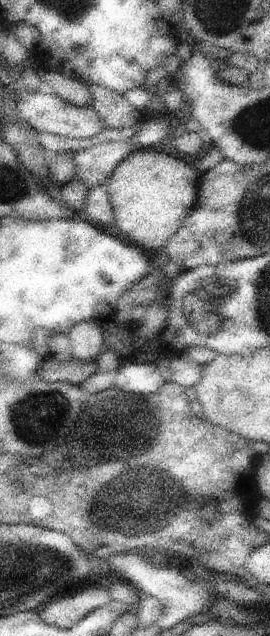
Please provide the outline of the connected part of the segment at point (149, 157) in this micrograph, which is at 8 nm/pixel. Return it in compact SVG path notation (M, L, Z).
M143 148L132 152L111 173L107 183L108 194L113 212L115 212L115 225L125 236L129 236L137 246L157 250L164 247L181 228L194 204L197 202L198 180L201 171L191 168L183 160L169 156L155 149Z

